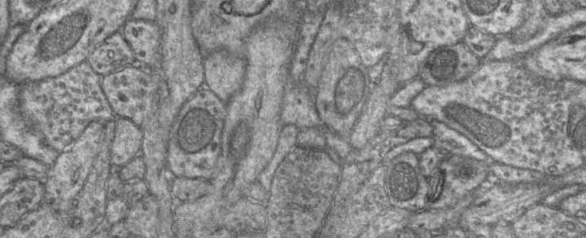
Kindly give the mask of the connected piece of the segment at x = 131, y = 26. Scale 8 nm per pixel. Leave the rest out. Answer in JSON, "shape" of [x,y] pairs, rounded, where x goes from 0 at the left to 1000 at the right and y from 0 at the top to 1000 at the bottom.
{"shape":[[[220,76],[206,139],[227,210],[232,269],[266,277],[273,214],[273,118],[266,92]]]}

